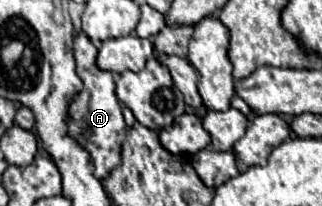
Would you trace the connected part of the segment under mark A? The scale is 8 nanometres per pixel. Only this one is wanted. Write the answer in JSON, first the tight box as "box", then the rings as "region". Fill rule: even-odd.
{"box":[70,33,126,179],"region":[[[84,33],[74,37],[74,53],[76,53],[76,65],[78,75],[84,83],[82,93],[78,93],[70,105],[70,135],[86,147],[94,159],[96,171],[94,175],[98,179],[106,179],[122,161],[122,143],[126,139],[126,123],[122,117],[122,107],[114,93],[114,79],[108,71],[98,71],[94,67],[94,59],[98,55],[98,49],[86,39]]]}

